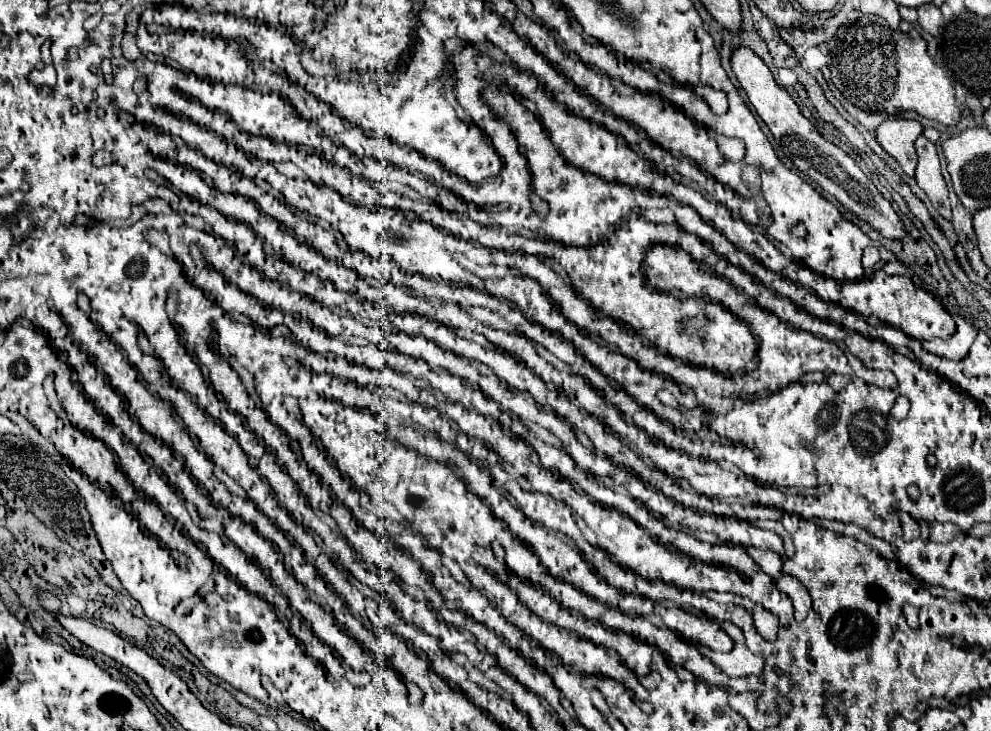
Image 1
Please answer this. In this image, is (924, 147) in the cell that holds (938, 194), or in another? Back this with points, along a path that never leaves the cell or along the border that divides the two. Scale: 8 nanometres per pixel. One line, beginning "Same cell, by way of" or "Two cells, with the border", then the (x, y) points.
Same cell, by way of (930, 171)

